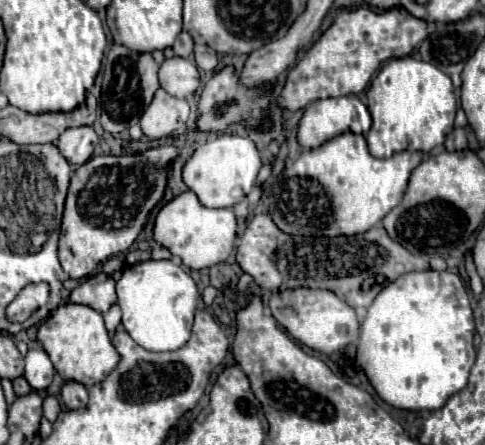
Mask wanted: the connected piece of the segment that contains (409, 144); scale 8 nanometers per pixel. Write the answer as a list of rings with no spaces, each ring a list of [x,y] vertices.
[[[406,56],[398,60],[390,60],[384,64],[384,68],[378,72],[378,76],[372,80],[368,92],[368,108],[372,116],[372,128],[366,136],[368,148],[372,156],[386,158],[394,152],[402,150],[420,150],[420,152],[432,152],[432,148],[442,146],[448,132],[454,128],[454,116],[456,116],[456,96],[452,80],[432,64],[426,64],[420,58]]]

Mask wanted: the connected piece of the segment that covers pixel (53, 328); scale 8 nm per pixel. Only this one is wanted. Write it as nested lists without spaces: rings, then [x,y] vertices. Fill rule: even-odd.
[[[66,302],[56,308],[54,314],[38,328],[38,342],[50,356],[56,372],[64,380],[76,380],[86,388],[92,388],[96,382],[102,382],[120,362],[120,354],[110,342],[102,314],[90,306]]]

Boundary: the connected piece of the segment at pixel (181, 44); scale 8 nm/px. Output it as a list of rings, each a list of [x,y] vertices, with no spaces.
[[[180,32],[178,38],[176,38],[176,42],[174,42],[174,46],[172,46],[172,50],[178,56],[182,56],[182,58],[190,58],[192,56],[192,48],[194,48],[194,42],[192,42],[192,38],[190,38],[188,32]]]

